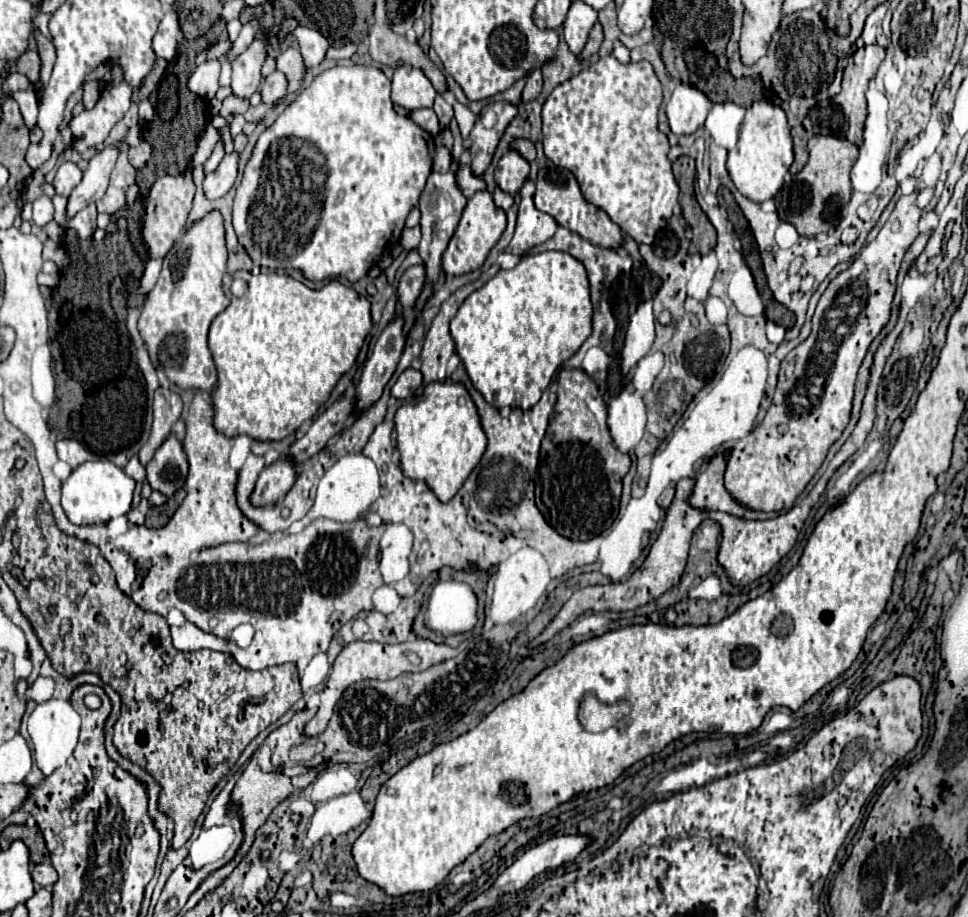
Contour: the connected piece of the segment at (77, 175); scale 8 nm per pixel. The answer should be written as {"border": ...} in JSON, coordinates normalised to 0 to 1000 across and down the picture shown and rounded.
{"border":[[[64,177],[54,201],[58,205],[58,212],[72,214],[72,209],[83,201],[83,196],[85,196],[85,185],[74,177]]]}

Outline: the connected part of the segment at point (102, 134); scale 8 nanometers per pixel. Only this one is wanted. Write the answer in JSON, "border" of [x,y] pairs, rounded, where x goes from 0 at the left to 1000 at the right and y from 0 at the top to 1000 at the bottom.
{"border":[[[126,87],[120,94],[110,94],[103,100],[103,109],[97,118],[85,120],[72,131],[72,142],[76,148],[76,155],[72,157],[79,166],[89,166],[95,159],[101,159],[110,153],[116,137],[132,122],[136,113],[136,96],[130,94]]]}

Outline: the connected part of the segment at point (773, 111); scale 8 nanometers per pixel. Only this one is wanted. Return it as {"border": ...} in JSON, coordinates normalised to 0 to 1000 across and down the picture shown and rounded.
{"border":[[[789,109],[779,111],[771,120],[771,129],[767,133],[764,150],[760,157],[760,166],[752,168],[752,177],[750,177],[754,194],[760,201],[762,209],[783,222],[800,216],[804,207],[808,205],[810,190],[814,188],[819,176],[819,154],[810,120]]]}

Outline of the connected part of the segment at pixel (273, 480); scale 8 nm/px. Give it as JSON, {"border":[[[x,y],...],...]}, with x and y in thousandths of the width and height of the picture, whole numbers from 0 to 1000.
{"border":[[[293,499],[293,502],[285,502],[283,506],[275,508],[269,515],[267,526],[258,539],[260,552],[281,552],[283,547],[295,541],[304,523],[306,523],[306,513],[304,513],[302,502]]]}

